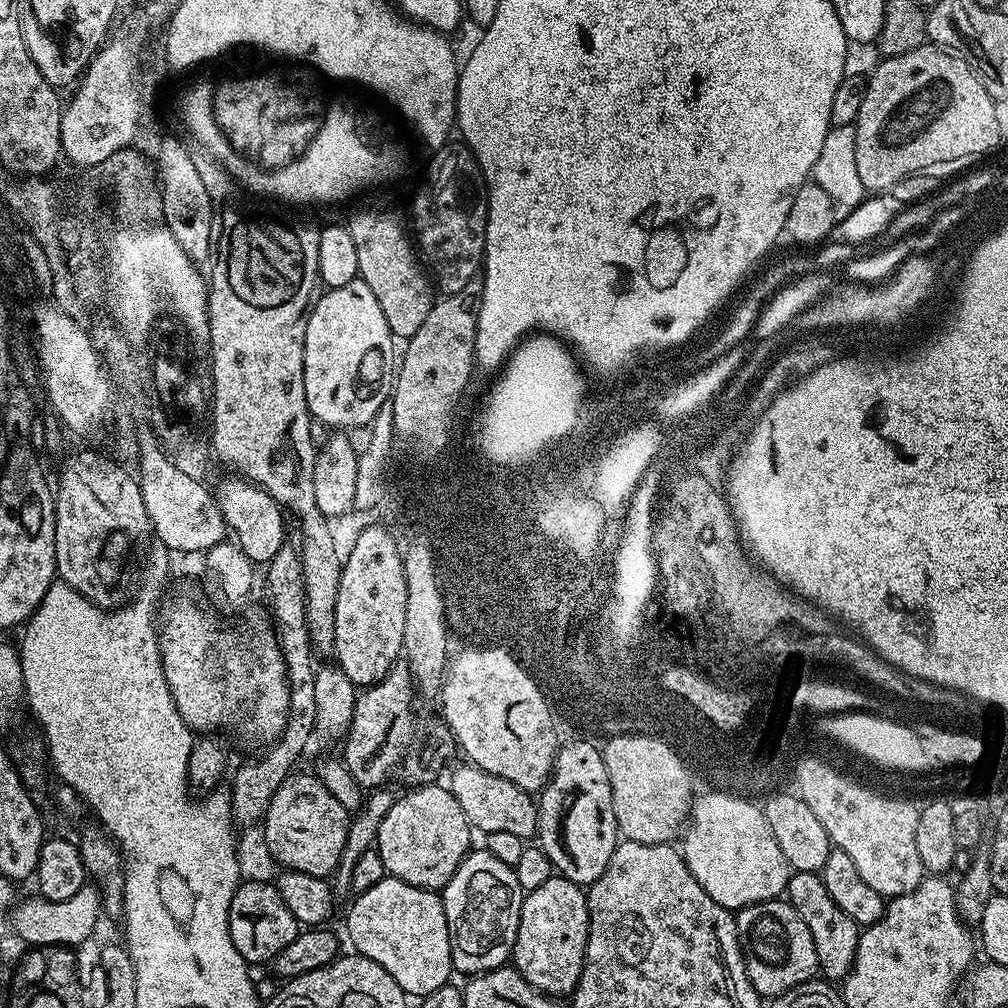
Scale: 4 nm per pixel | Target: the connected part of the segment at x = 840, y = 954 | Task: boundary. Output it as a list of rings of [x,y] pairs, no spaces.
[[[793,871],[788,878],[786,900],[796,909],[802,922],[806,922],[814,938],[819,971],[825,972],[829,976],[825,976],[829,981],[841,981],[847,975],[853,958],[856,956],[856,946],[860,941],[861,929],[850,918],[850,914],[842,914],[842,910],[838,910],[834,898],[830,898],[822,878],[817,873]]]

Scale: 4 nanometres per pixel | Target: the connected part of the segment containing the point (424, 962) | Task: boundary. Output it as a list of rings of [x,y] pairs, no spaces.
[[[385,875],[374,886],[355,897],[356,901],[348,908],[348,936],[357,953],[382,966],[405,994],[412,998],[429,996],[443,984],[449,983],[453,975],[452,943],[448,933],[448,923],[444,913],[443,899],[435,891],[419,888],[402,882],[396,876]]]

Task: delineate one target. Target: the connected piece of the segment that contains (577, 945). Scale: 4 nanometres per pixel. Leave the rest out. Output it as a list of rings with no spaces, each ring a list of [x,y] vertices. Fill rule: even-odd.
[[[553,874],[537,889],[525,895],[520,907],[520,921],[511,959],[528,985],[560,998],[576,990],[584,969],[584,951],[588,941],[588,897],[573,880]]]

